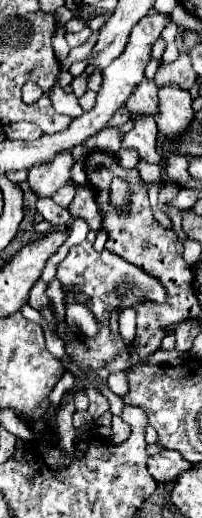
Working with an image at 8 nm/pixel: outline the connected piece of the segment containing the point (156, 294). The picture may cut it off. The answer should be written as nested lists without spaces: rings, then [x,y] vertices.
[[[82,242],[78,246],[72,246],[68,256],[58,264],[56,278],[64,286],[76,286],[80,292],[84,292],[90,302],[88,308],[102,324],[110,324],[110,312],[114,308],[126,308],[136,306],[144,296],[152,296],[154,300],[164,300],[164,288],[160,288],[152,276],[140,272],[134,264],[128,264],[126,260],[120,260],[120,256],[112,252],[96,252],[90,242]]]

